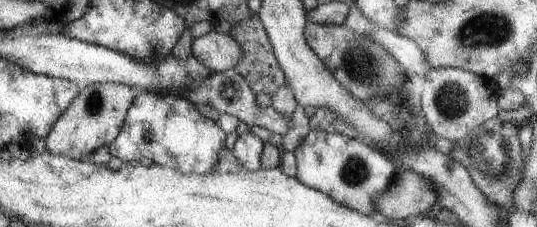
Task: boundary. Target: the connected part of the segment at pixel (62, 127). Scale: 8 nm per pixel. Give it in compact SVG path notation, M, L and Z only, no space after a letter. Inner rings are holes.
M94 83L79 89L78 94L43 138L45 150L53 155L64 155L70 159L86 161L94 150L100 146L108 146L116 138L126 111L139 92L136 88L118 83Z

